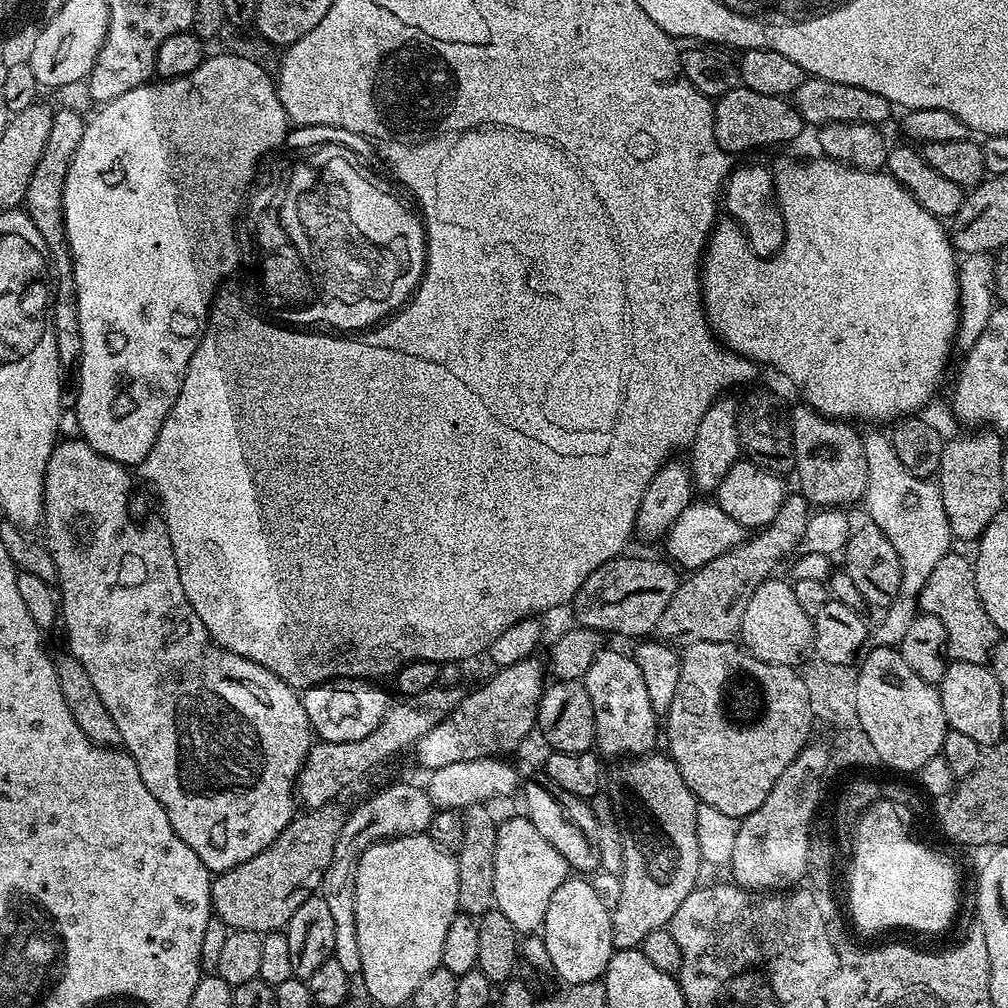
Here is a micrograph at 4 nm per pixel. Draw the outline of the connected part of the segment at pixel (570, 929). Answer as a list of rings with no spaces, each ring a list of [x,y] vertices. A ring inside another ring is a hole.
[[[566,879],[562,882],[562,886],[558,886],[558,890],[554,890],[554,894],[550,898],[550,906],[546,906],[542,929],[544,945],[547,953],[550,954],[552,972],[560,975],[564,979],[565,985],[600,980],[614,951],[612,947],[612,914],[609,905],[604,905],[604,900],[596,893],[595,886],[584,881],[587,879],[576,879],[580,880]]]

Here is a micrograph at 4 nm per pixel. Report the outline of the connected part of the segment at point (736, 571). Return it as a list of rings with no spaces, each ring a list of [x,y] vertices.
[[[799,492],[785,495],[775,519],[767,527],[759,529],[753,535],[756,537],[745,539],[739,546],[695,569],[681,581],[675,596],[667,603],[665,613],[656,623],[657,635],[665,643],[678,648],[687,648],[700,641],[733,641],[739,635],[743,611],[754,590],[775,573],[773,571],[786,556],[791,557],[795,553],[806,532],[809,515],[810,505],[803,495]]]

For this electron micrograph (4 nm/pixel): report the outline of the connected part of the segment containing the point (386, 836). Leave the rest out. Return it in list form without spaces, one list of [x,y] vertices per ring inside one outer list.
[[[392,784],[381,792],[376,792],[365,804],[360,804],[349,816],[338,838],[338,846],[334,846],[334,858],[330,866],[326,866],[324,880],[318,889],[326,906],[330,906],[330,914],[334,918],[334,950],[335,960],[346,970],[349,978],[355,977],[362,966],[362,954],[358,950],[358,926],[354,918],[354,894],[356,893],[356,864],[364,851],[380,840],[391,840],[393,836],[419,836],[427,833],[434,815],[432,799],[427,791],[416,784]]]

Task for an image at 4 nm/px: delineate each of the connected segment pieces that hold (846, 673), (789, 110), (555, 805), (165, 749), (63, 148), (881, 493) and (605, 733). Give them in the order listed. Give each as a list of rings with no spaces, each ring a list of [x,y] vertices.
[[[817,658],[807,661],[804,666],[803,677],[806,682],[807,698],[813,717],[824,719],[836,724],[841,724],[846,732],[838,740],[836,750],[840,761],[858,766],[877,765],[877,751],[866,738],[857,724],[857,674],[858,670],[853,665],[831,664]]]
[[[737,86],[715,101],[712,113],[714,114],[714,138],[722,151],[729,154],[744,152],[747,148],[764,148],[767,144],[788,144],[800,136],[800,131],[806,128],[804,119],[798,114],[795,104],[782,96],[758,94],[758,90],[750,90]]]
[[[547,778],[539,779],[528,780],[525,784],[523,781],[522,784],[524,804],[528,807],[526,809],[528,820],[534,822],[538,834],[542,834],[542,838],[546,838],[546,842],[550,842],[550,846],[554,846],[554,850],[558,850],[558,854],[566,858],[569,869],[576,871],[577,868],[580,871],[577,873],[580,874],[597,871],[600,868],[600,851],[596,845],[596,823],[591,803],[562,790],[558,782]]]
[[[83,438],[61,439],[48,459],[46,478],[44,479],[44,518],[42,521],[42,529],[44,528],[45,534],[48,535],[46,547],[49,554],[53,556],[54,566],[57,567],[58,608],[62,613],[62,624],[64,620],[64,632],[68,635],[67,651],[74,658],[78,658],[78,662],[82,662],[82,666],[86,666],[86,674],[90,674],[90,682],[94,682],[94,687],[98,689],[102,703],[106,706],[106,710],[110,710],[110,718],[114,718],[114,722],[118,726],[120,744],[126,749],[128,755],[134,758],[134,762],[138,766],[138,774],[142,774],[142,782],[146,782],[146,790],[150,790],[150,794],[154,794],[154,798],[158,798],[158,802],[162,802],[162,810],[166,810],[166,818],[170,818],[170,826],[174,826],[178,838],[182,838],[182,842],[186,842],[186,846],[190,846],[190,850],[194,850],[194,854],[198,854],[198,858],[206,865],[209,873],[219,874],[221,872],[228,872],[242,862],[250,862],[250,858],[254,858],[254,854],[262,854],[262,850],[266,850],[266,846],[270,846],[270,842],[274,842],[274,838],[278,838],[278,834],[282,834],[282,830],[286,830],[288,823],[297,815],[298,796],[296,791],[300,771],[304,766],[304,760],[308,757],[308,751],[311,750],[314,743],[314,731],[310,718],[307,717],[306,708],[301,700],[301,693],[297,691],[297,689],[291,688],[282,678],[278,678],[278,674],[266,670],[266,666],[262,666],[258,662],[250,662],[250,658],[242,658],[230,650],[221,648],[220,645],[216,644],[211,636],[209,636],[206,626],[202,622],[202,618],[198,618],[198,614],[194,614],[194,610],[186,598],[186,590],[182,590],[182,578],[178,574],[178,562],[174,558],[170,534],[168,533],[168,527],[164,525],[163,519],[156,518],[156,520],[146,521],[145,524],[135,524],[135,522],[132,521],[131,514],[128,513],[128,503],[132,500],[132,476],[128,472],[131,471],[129,471],[125,465],[114,462],[102,454],[98,454],[98,450],[91,448]]]
[[[57,107],[50,122],[50,135],[46,137],[46,150],[42,150],[42,158],[38,158],[38,166],[34,166],[34,174],[30,174],[30,182],[26,186],[26,194],[22,205],[28,213],[30,222],[38,226],[38,234],[42,234],[42,242],[50,250],[52,259],[52,275],[54,277],[54,295],[52,297],[52,321],[54,322],[54,338],[58,346],[58,358],[61,369],[75,369],[80,363],[82,354],[82,330],[78,322],[76,309],[76,283],[74,282],[74,266],[72,251],[68,245],[68,235],[64,225],[64,187],[66,174],[70,174],[70,162],[74,162],[74,150],[78,150],[84,133],[85,117],[74,110]]]
[[[868,430],[863,433],[864,453],[868,467],[868,485],[862,497],[862,504],[868,507],[867,519],[886,534],[890,546],[898,554],[898,562],[902,570],[900,595],[888,605],[880,625],[870,632],[873,645],[882,648],[896,648],[902,642],[912,617],[918,608],[917,597],[922,586],[926,586],[926,578],[930,578],[934,566],[942,562],[942,558],[953,547],[954,537],[950,522],[947,521],[946,509],[943,505],[940,486],[931,479],[910,474],[898,454],[894,454],[894,446],[887,435],[880,430]]]
[[[602,651],[598,658],[594,658],[594,666],[586,670],[582,683],[594,706],[595,747],[601,757],[631,758],[651,753],[655,749],[652,747],[656,744],[658,713],[654,710],[642,670],[635,658],[629,653],[627,656],[624,652]]]

